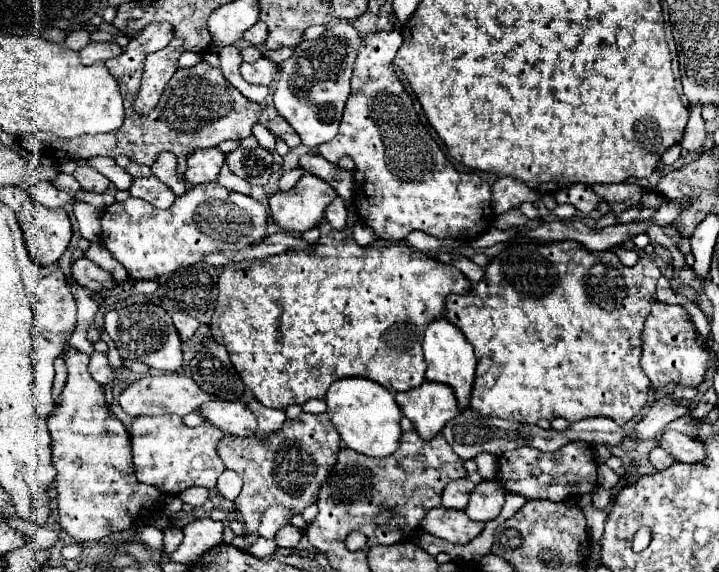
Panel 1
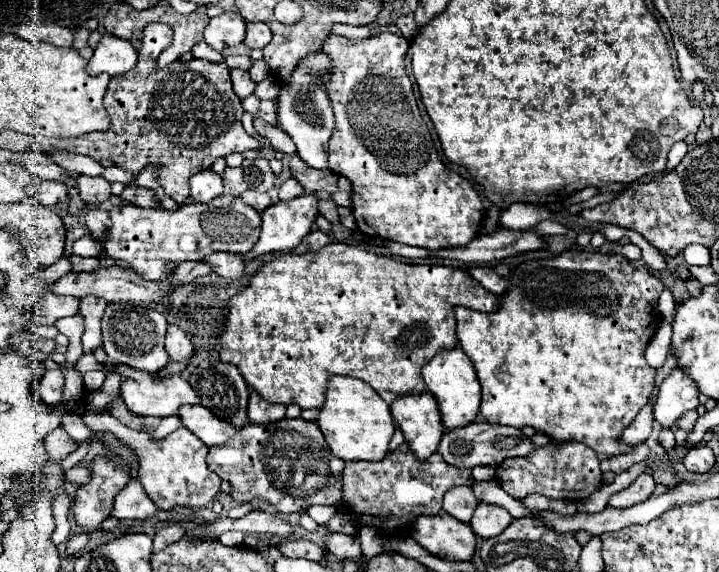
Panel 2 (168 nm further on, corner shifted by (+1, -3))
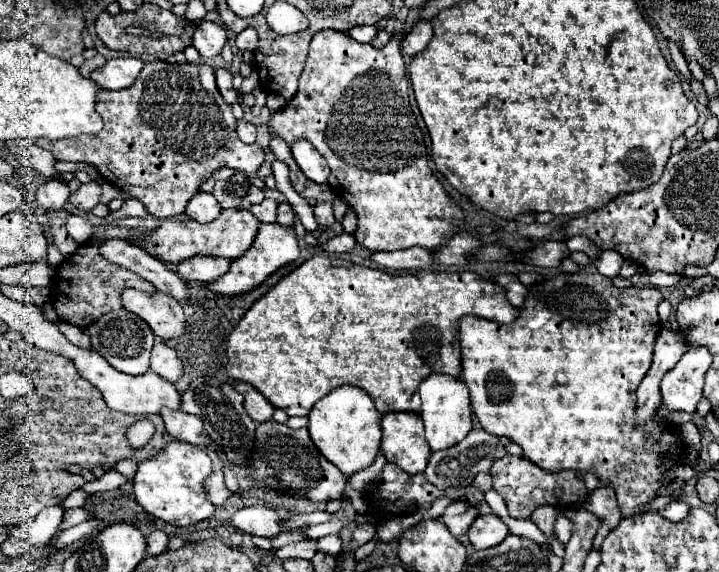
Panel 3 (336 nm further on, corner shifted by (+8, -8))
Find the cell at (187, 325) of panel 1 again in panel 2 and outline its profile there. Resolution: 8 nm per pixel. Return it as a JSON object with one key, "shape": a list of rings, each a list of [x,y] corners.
{"shape":[[[169,325],[165,349],[167,349],[171,361],[183,361],[193,353],[193,343],[183,329],[179,329],[177,325]]]}

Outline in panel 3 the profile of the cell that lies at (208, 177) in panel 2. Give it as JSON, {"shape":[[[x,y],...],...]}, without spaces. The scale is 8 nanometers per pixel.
{"shape":[[[198,192],[196,198],[192,198],[186,206],[186,216],[190,220],[196,220],[200,224],[208,224],[212,220],[216,220],[220,216],[220,206],[216,202],[216,198],[212,194],[206,194],[206,192]]]}

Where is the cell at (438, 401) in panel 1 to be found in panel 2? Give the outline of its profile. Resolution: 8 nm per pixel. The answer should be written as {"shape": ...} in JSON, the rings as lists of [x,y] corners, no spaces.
{"shape":[[[431,393],[403,395],[391,403],[391,415],[401,427],[405,441],[419,459],[427,459],[437,451],[443,435],[439,405]]]}

